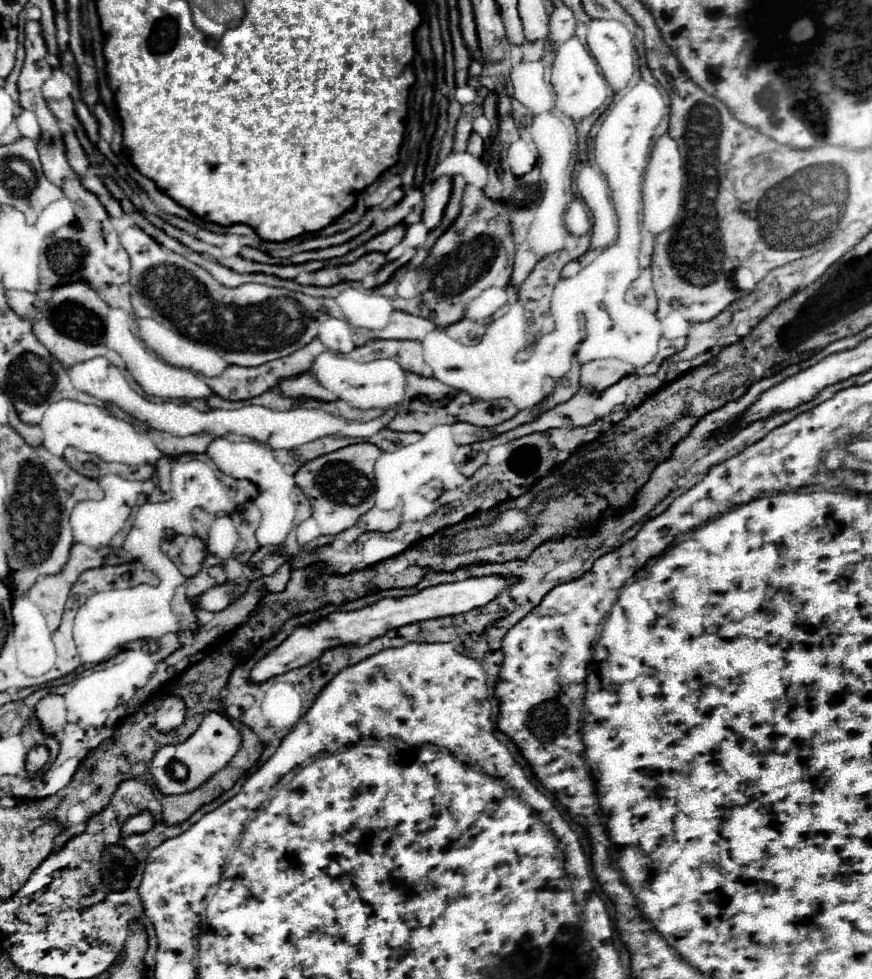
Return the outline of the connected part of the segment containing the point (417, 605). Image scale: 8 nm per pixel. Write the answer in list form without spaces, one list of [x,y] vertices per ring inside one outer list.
[[[485,575],[485,577],[471,577],[463,579],[459,583],[441,583],[435,587],[427,587],[415,595],[409,597],[391,597],[391,599],[381,599],[373,605],[361,607],[357,611],[337,611],[331,613],[317,623],[311,623],[307,627],[297,627],[279,647],[269,651],[263,659],[255,663],[251,669],[251,681],[253,683],[263,683],[271,677],[277,677],[281,673],[287,673],[291,669],[309,665],[315,661],[323,651],[337,647],[337,645],[355,645],[355,643],[369,643],[371,639],[377,639],[385,635],[391,629],[409,625],[409,623],[419,623],[425,619],[435,619],[435,617],[447,617],[447,615],[459,615],[467,613],[471,609],[483,607],[489,601],[493,601],[505,587],[513,585],[517,577],[503,577],[503,575]]]

